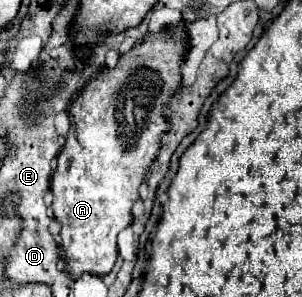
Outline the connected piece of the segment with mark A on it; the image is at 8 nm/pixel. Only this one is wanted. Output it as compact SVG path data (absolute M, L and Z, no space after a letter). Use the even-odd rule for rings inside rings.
M181 25L165 29L165 35L147 33L143 43L123 53L113 69L103 69L73 101L71 129L51 179L51 209L61 223L63 269L71 279L85 273L107 275L113 269L117 235L133 221L131 207L159 151L157 137L169 127L165 105L181 83L185 51L187 33Z

